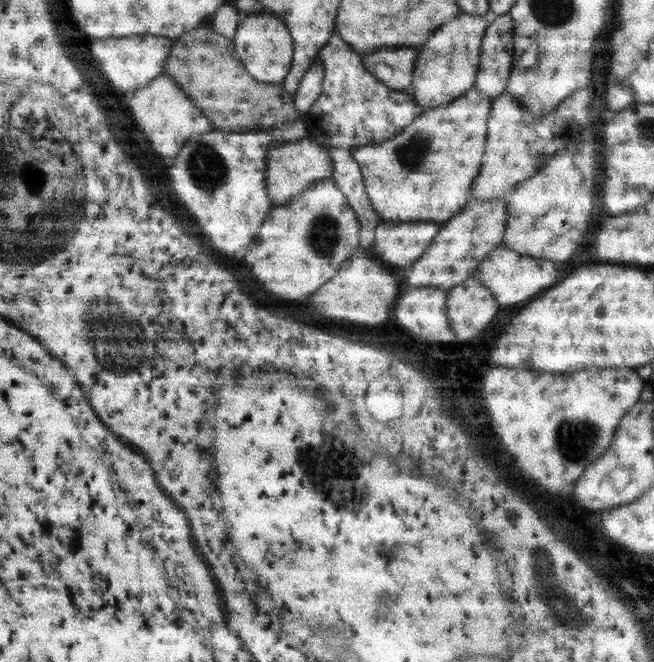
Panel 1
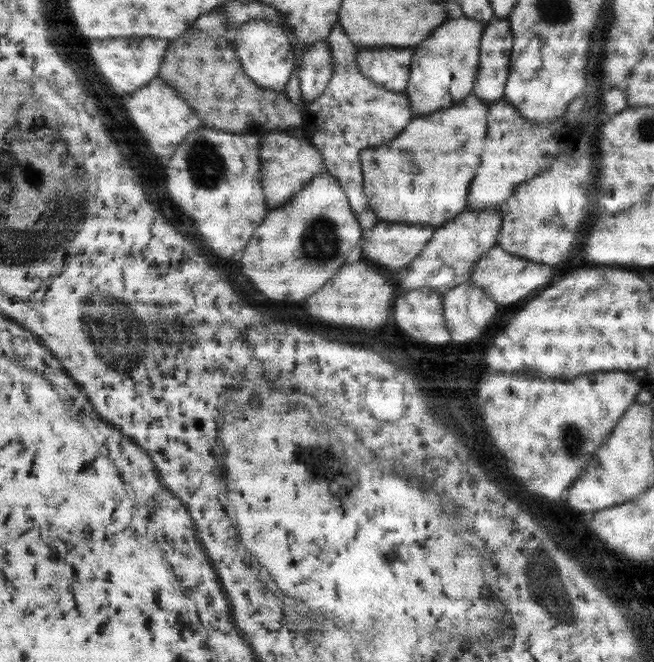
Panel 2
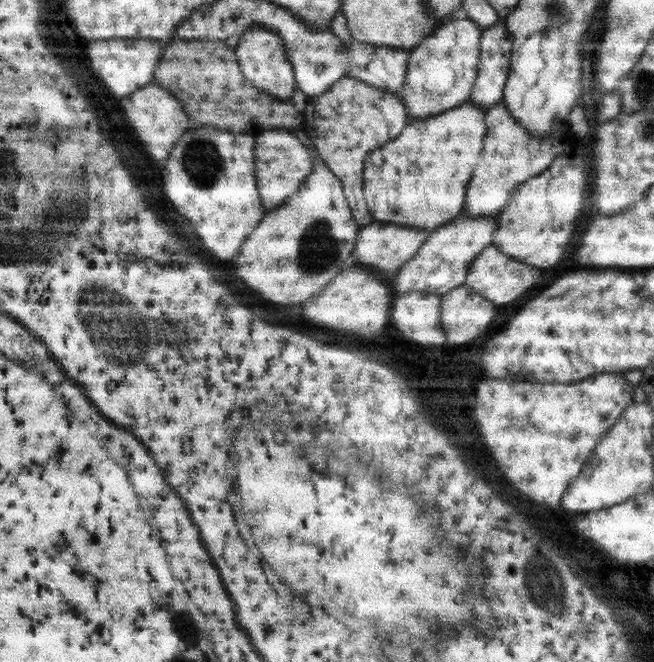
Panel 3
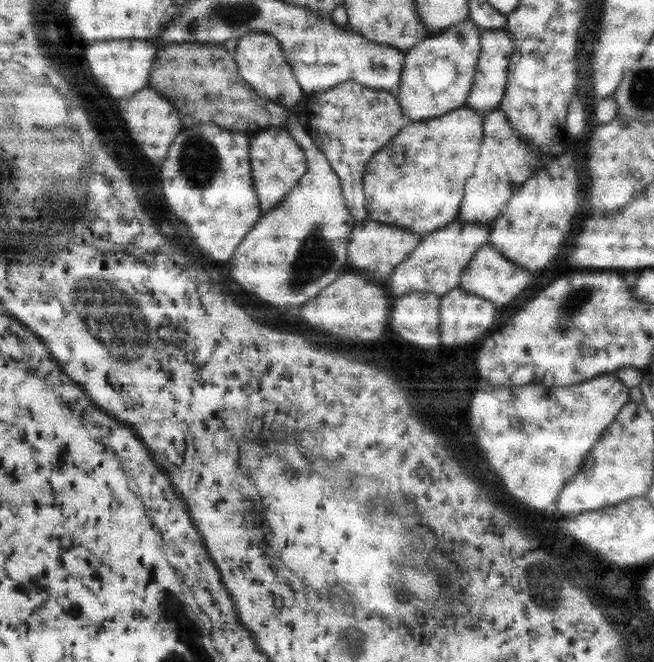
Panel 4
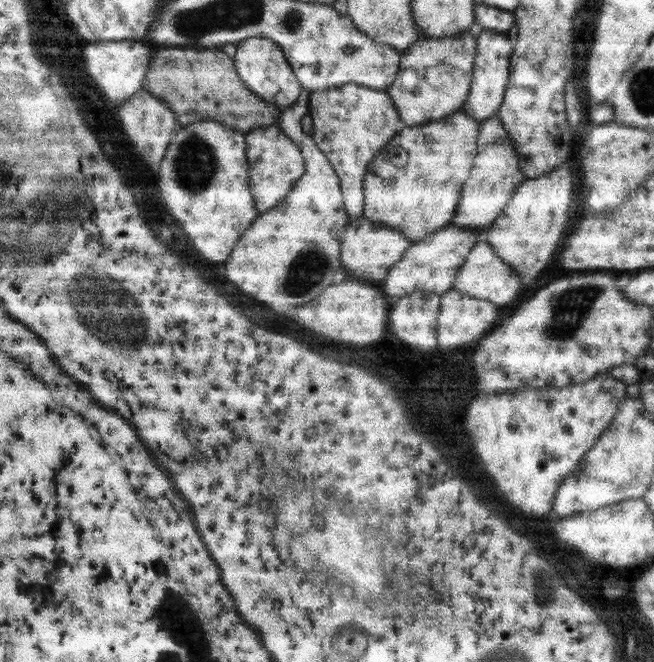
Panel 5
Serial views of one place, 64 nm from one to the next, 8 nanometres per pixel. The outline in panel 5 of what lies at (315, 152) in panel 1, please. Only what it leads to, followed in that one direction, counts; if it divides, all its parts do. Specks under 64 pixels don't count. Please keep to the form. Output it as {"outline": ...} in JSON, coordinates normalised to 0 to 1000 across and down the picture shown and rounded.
{"outline":[[[424,189],[396,190],[373,204],[379,282],[393,320],[417,314],[465,261],[457,222]]]}

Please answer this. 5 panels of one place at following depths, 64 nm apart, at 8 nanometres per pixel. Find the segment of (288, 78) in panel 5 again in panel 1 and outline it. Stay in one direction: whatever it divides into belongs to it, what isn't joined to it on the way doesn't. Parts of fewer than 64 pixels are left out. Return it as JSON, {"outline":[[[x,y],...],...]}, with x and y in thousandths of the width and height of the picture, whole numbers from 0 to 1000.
{"outline":[[[411,17],[369,24],[355,65],[378,112],[398,125],[427,128],[446,95],[446,59],[430,29]]]}

